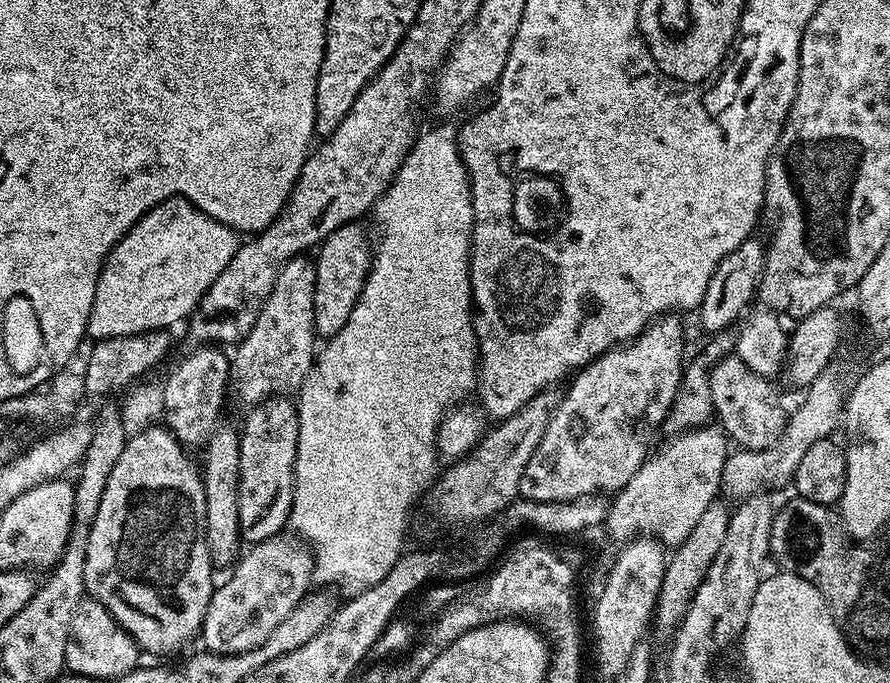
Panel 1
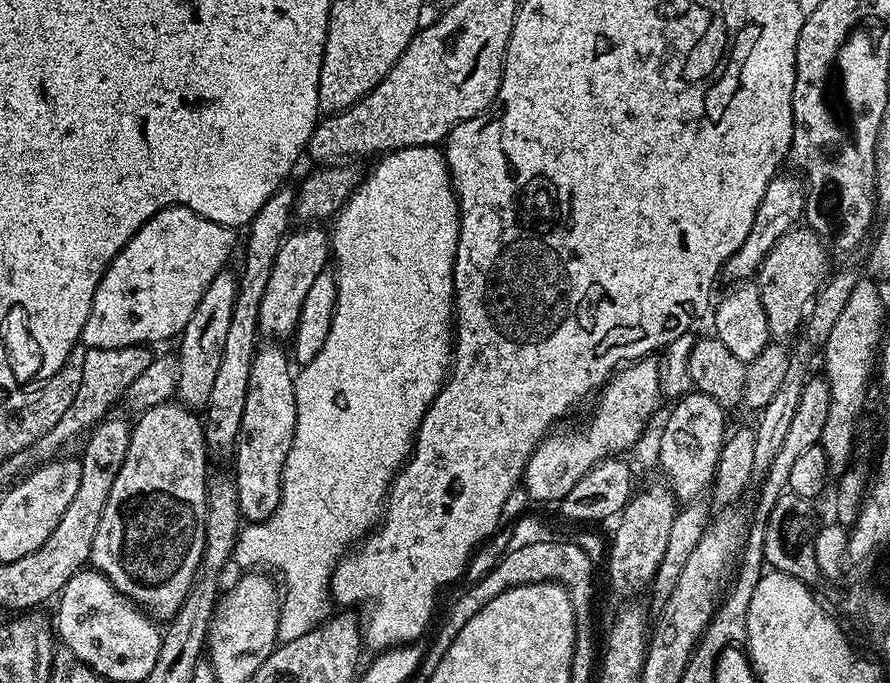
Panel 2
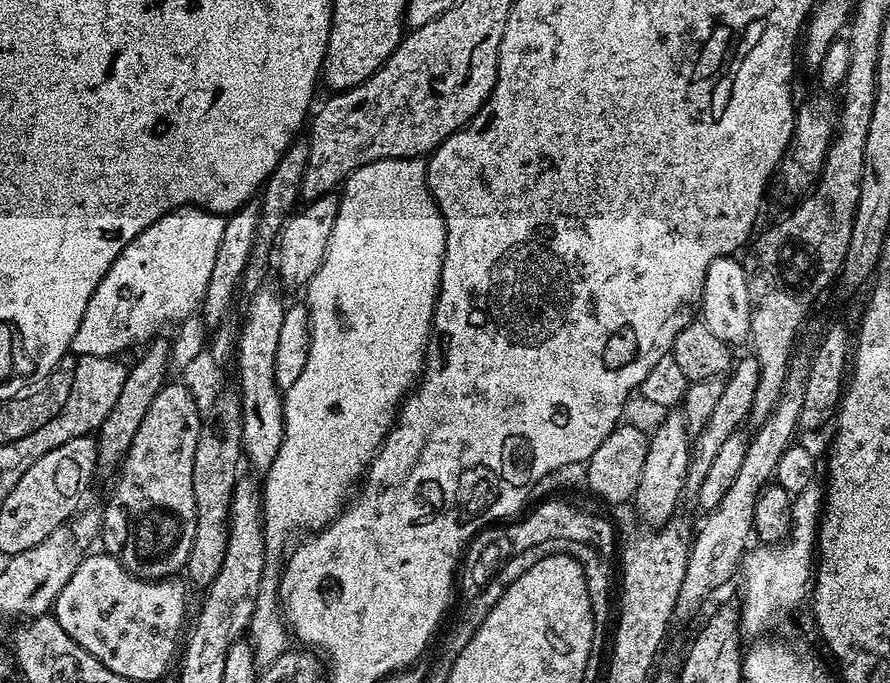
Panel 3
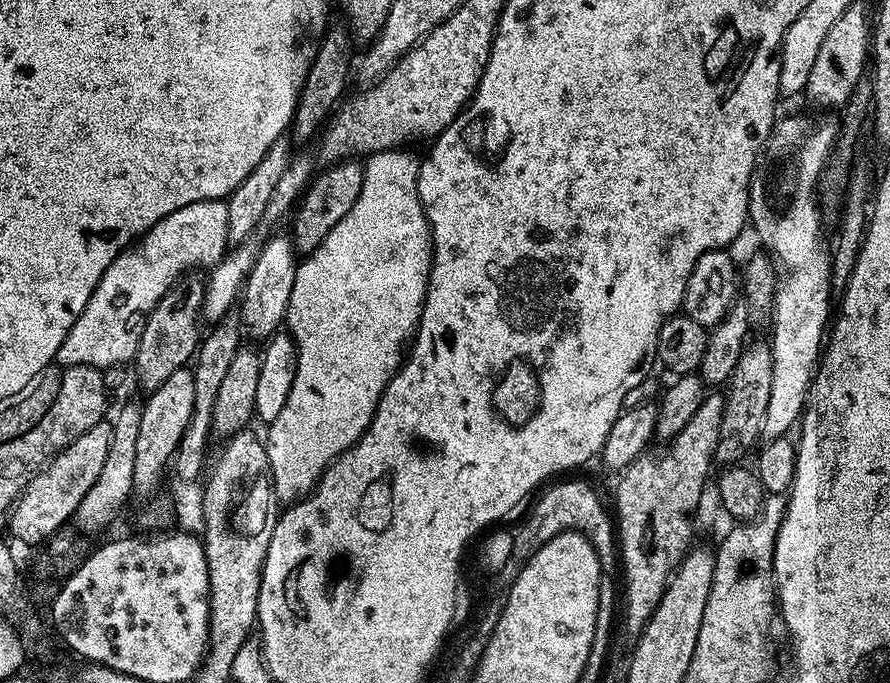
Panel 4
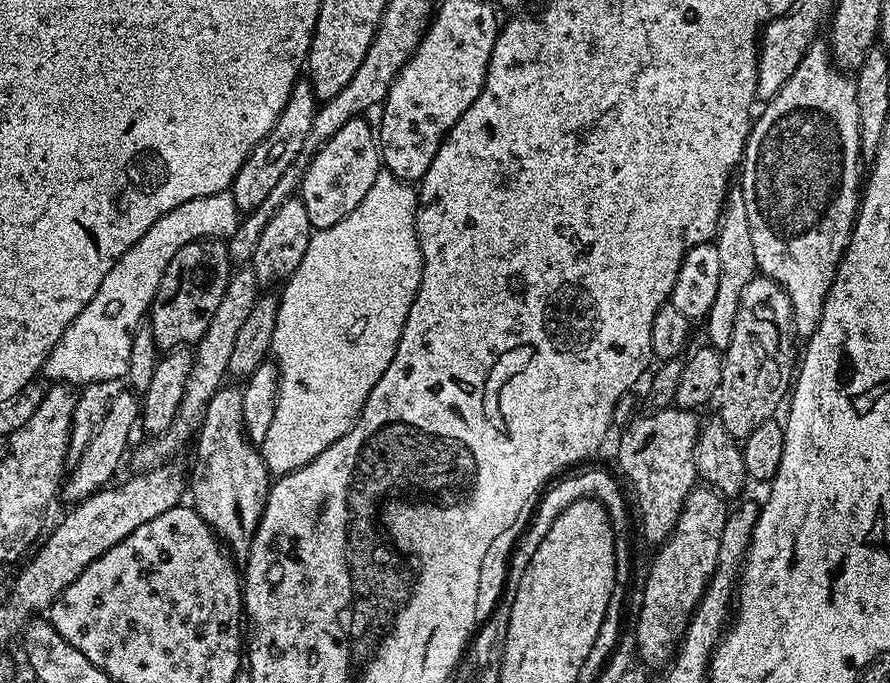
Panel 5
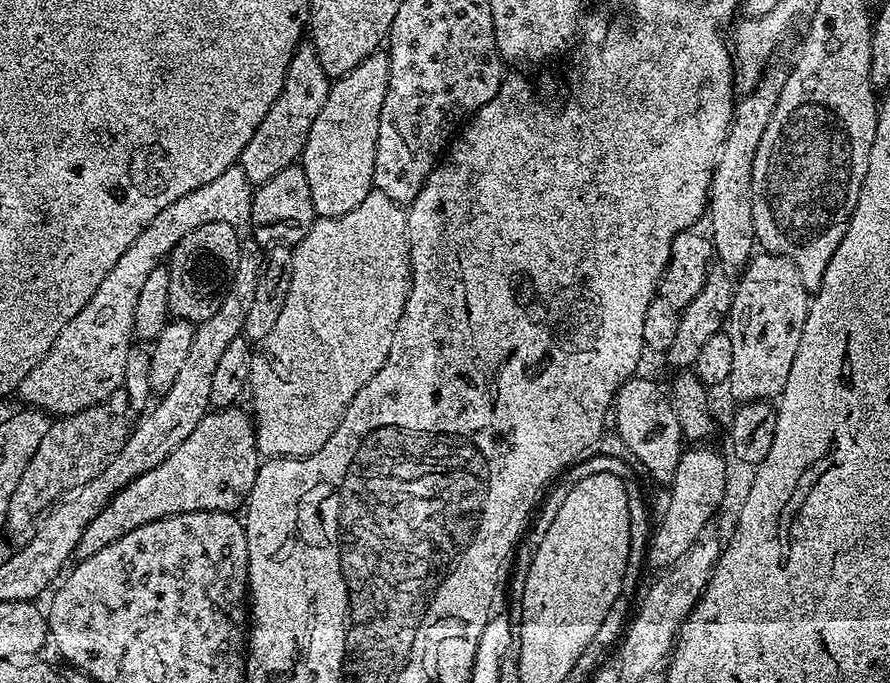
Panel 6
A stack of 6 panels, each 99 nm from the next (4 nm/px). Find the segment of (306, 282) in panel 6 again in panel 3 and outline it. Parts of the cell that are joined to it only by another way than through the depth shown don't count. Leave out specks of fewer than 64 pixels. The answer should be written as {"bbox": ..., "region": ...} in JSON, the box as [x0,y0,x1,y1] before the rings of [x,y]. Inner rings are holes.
{"bbox":[262,156,446,557],"region":[[[414,156],[401,160],[370,162],[358,170],[354,170],[354,174],[350,174],[344,180],[339,197],[338,218],[334,218],[334,230],[330,234],[330,242],[326,246],[324,261],[322,266],[318,266],[314,278],[310,278],[306,285],[306,293],[308,292],[306,307],[312,327],[310,354],[306,358],[306,366],[302,370],[298,382],[294,382],[294,386],[290,386],[283,393],[284,433],[282,434],[282,446],[278,446],[278,458],[274,458],[274,462],[262,476],[264,550],[269,557],[280,555],[283,557],[289,547],[288,539],[295,532],[304,532],[300,534],[315,533],[319,529],[327,528],[343,512],[350,493],[361,483],[362,477],[367,473],[368,465],[371,464],[384,444],[385,438],[388,437],[388,430],[398,415],[400,405],[403,404],[408,393],[417,387],[424,370],[424,356],[428,352],[428,340],[432,337],[432,319],[436,309],[436,299],[440,293],[440,275],[442,274],[442,262],[446,250],[446,226],[428,189],[427,163]]]}

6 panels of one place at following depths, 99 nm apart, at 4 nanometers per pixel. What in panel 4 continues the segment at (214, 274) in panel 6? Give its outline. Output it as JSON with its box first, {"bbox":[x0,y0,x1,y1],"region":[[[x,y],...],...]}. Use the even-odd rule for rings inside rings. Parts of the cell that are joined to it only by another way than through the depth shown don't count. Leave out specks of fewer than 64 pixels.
{"bbox":[134,274,205,394],"region":[[[185,274],[175,280],[146,318],[140,340],[134,346],[136,380],[144,394],[158,390],[158,386],[162,386],[162,382],[166,382],[174,370],[185,367],[199,349],[202,339],[200,307],[203,304],[205,281],[196,276],[199,275]]]}

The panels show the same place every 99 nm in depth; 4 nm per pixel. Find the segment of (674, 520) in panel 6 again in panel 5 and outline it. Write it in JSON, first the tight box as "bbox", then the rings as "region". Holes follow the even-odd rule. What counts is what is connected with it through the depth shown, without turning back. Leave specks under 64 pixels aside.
{"bbox":[636,486,730,665],"region":[[[697,486],[686,498],[676,528],[655,549],[656,557],[644,580],[644,597],[640,600],[640,621],[636,624],[636,648],[643,663],[667,665],[673,659],[680,640],[688,629],[688,620],[718,566],[718,545],[722,543],[722,526],[730,511],[725,497],[715,488]]]}

